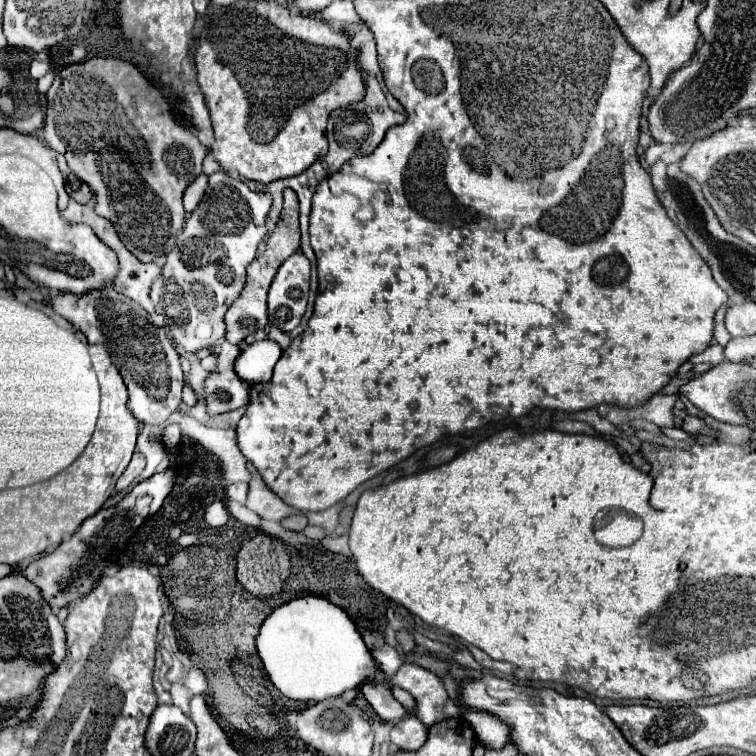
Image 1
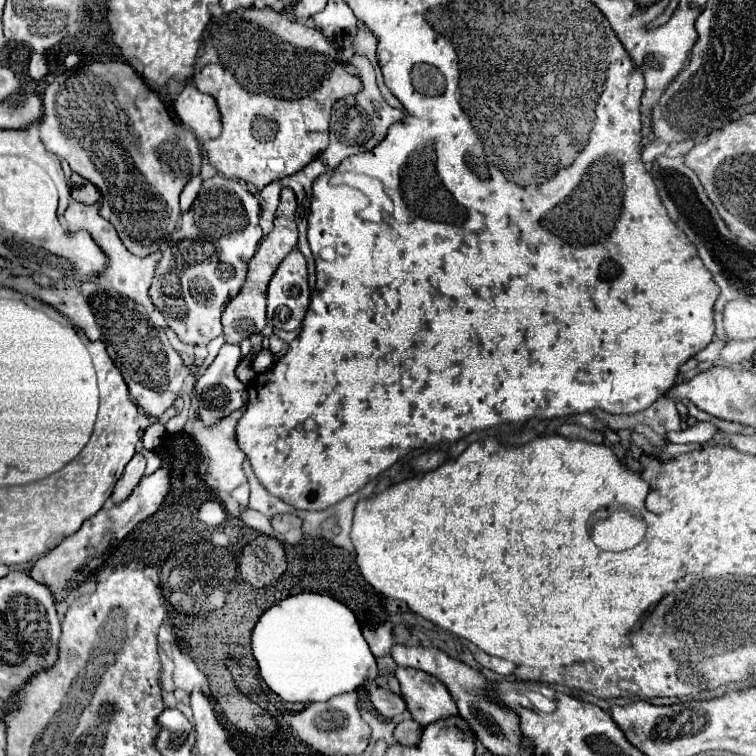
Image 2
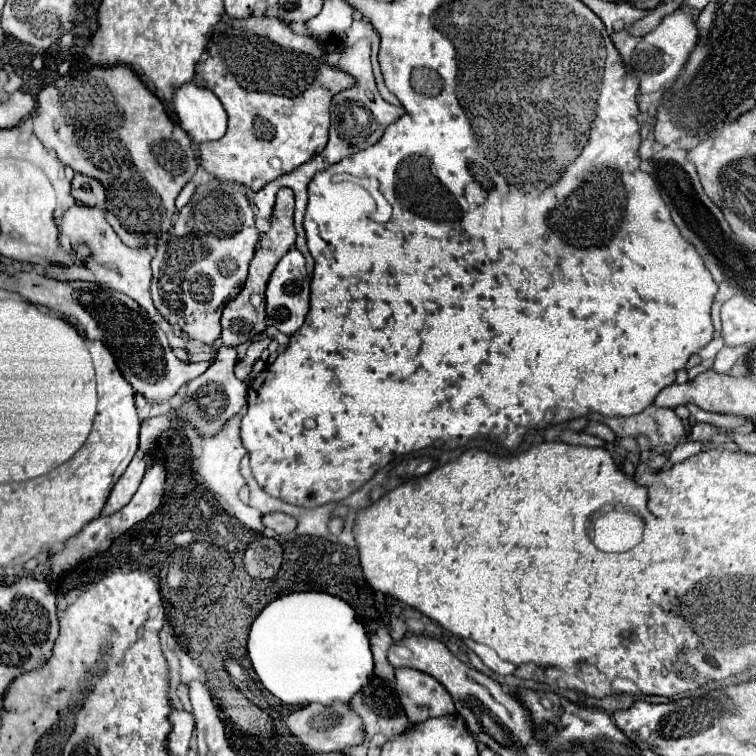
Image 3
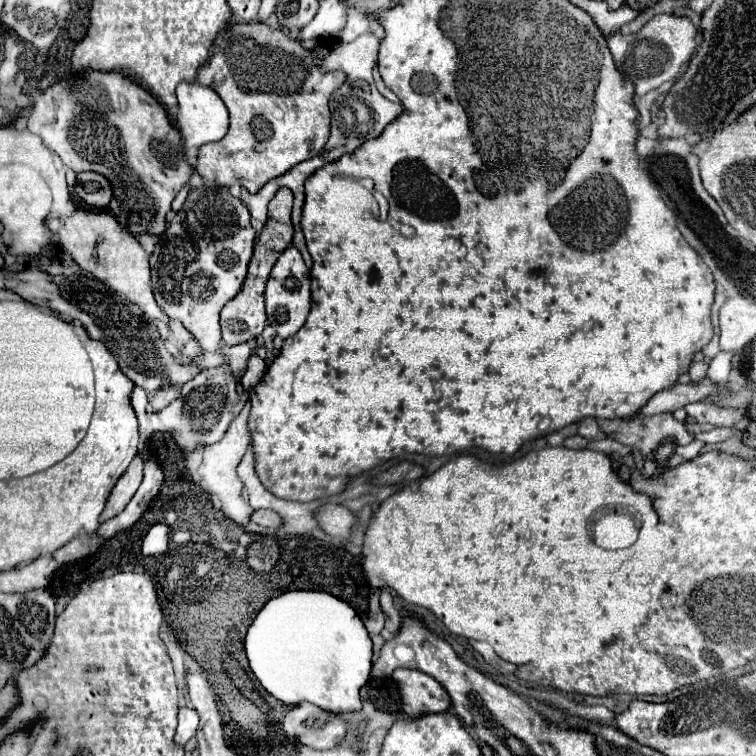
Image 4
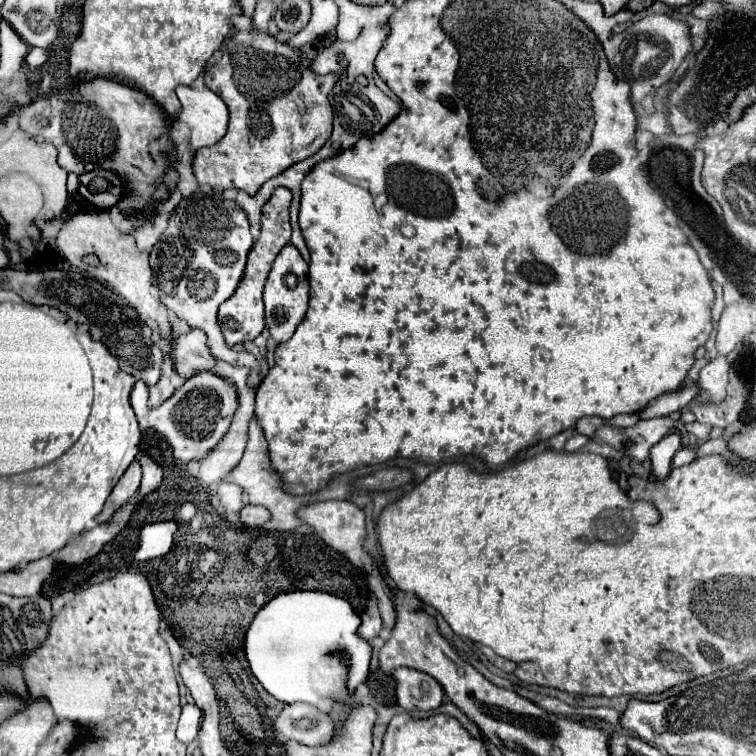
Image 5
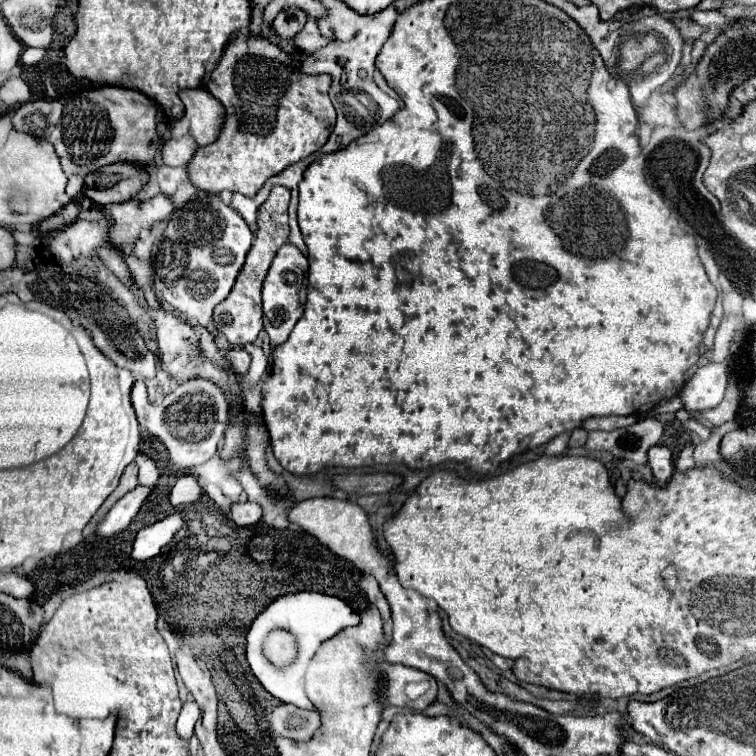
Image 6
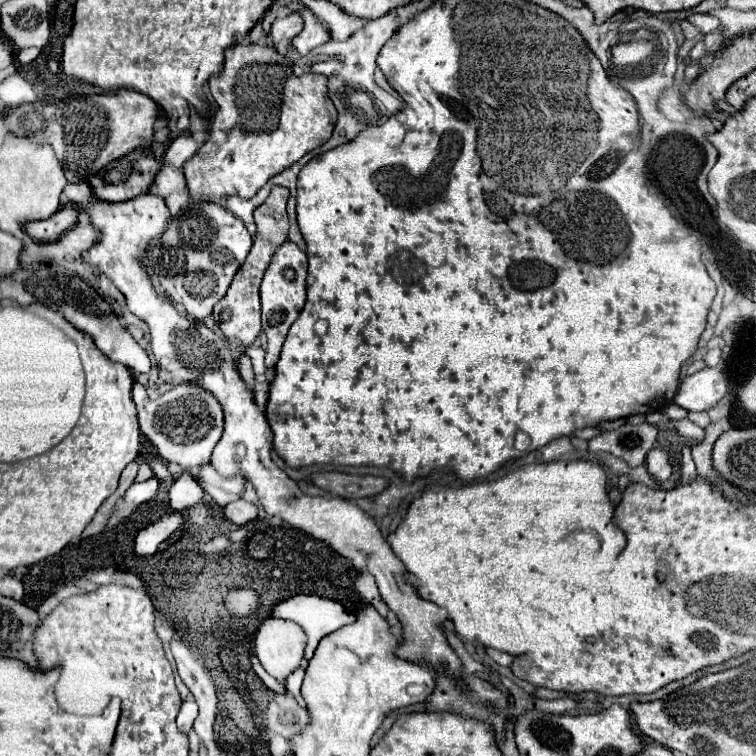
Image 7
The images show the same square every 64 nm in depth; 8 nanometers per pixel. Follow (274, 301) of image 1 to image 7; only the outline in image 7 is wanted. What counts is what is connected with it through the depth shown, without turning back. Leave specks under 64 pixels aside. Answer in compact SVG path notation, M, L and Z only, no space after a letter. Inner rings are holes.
M286 240L272 256L270 266L266 268L266 274L262 278L260 296L262 296L262 330L268 336L268 348L266 348L266 366L274 370L276 362L280 360L280 350L286 340L288 328L298 318L304 302L306 302L306 254L290 240Z

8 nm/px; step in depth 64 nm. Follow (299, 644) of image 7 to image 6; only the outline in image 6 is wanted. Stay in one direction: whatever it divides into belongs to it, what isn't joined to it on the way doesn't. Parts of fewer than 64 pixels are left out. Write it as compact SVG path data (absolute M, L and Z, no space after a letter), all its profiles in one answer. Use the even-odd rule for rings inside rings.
M286 628L272 630L264 638L262 650L264 650L264 656L268 658L268 662L272 666L286 668L296 658L296 636L292 636L292 632L288 632Z

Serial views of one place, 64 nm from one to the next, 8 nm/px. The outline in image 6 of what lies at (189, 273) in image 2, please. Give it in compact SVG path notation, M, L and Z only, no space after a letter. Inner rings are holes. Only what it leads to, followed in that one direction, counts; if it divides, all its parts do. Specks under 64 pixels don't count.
M204 196L174 210L160 242L152 248L152 266L156 270L154 288L174 310L186 316L188 322L206 326L214 334L220 352L238 374L248 374L250 354L242 348L228 348L226 338L220 336L212 324L212 310L230 294L250 246L252 232L242 216L226 206L218 196Z

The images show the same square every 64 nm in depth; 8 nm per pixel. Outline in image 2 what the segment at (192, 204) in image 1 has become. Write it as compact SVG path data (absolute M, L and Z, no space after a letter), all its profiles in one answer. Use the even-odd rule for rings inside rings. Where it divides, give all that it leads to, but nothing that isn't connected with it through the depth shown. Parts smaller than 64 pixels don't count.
M194 176L194 178L184 186L184 190L182 190L182 194L180 194L180 208L182 208L182 210L186 210L186 208L192 206L192 202L194 202L198 190L200 190L200 184L202 184L200 176Z

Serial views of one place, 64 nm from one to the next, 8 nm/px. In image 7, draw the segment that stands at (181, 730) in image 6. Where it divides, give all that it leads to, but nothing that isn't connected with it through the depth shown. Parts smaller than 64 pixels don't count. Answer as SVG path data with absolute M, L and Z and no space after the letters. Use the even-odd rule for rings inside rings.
M182 702L182 708L180 708L180 714L176 718L176 724L178 724L178 730L180 732L190 732L192 730L192 724L198 716L198 706L196 702Z

